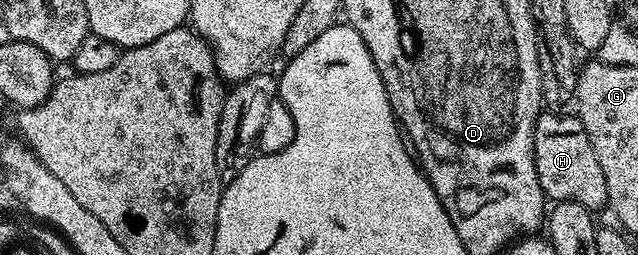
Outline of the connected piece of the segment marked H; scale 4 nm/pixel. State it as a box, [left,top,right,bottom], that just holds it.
[533,110,607,210]

